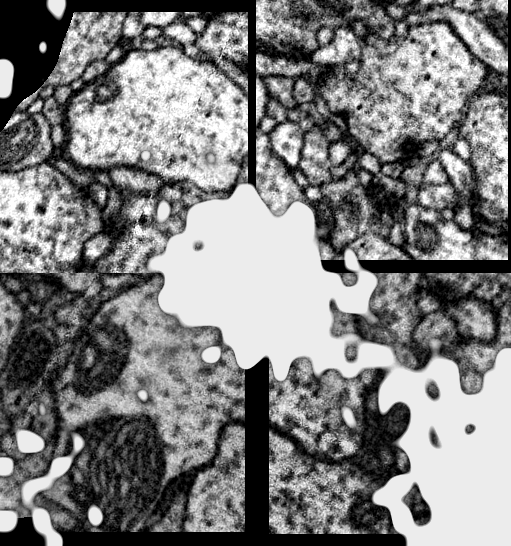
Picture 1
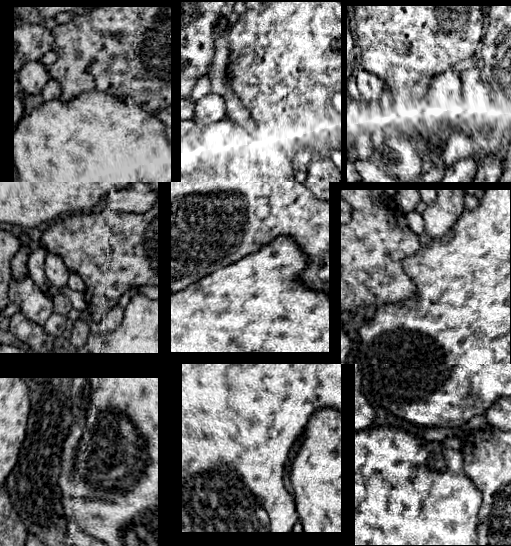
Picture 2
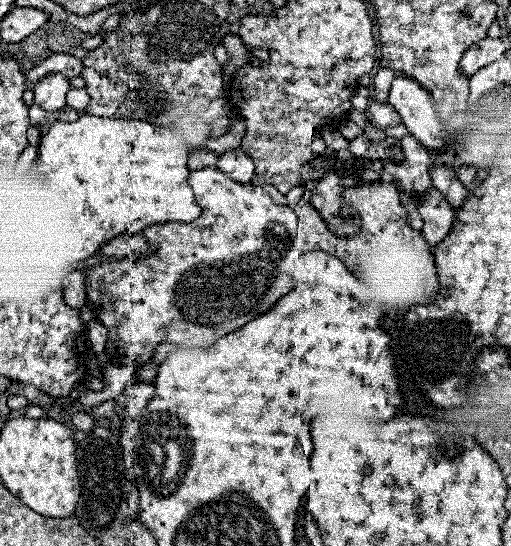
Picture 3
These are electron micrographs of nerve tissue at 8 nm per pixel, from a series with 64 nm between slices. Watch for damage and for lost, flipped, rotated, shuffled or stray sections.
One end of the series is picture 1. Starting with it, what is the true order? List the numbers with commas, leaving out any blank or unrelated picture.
1, 3, 2

